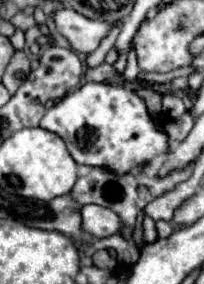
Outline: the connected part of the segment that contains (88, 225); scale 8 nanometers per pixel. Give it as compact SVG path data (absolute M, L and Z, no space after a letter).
M90 203L80 207L80 215L82 215L82 231L94 237L100 237L100 239L110 237L120 229L118 215L106 207Z

